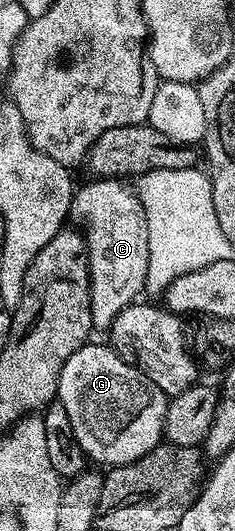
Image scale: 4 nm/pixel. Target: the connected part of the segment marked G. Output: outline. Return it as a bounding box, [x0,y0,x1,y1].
[57,341,169,465]

